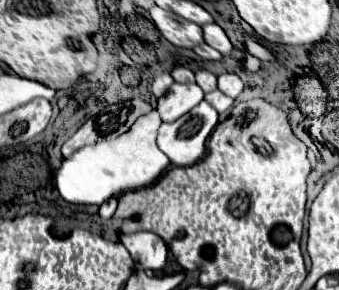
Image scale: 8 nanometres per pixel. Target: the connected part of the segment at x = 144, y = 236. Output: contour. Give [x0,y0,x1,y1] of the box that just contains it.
[120,232,168,270]

